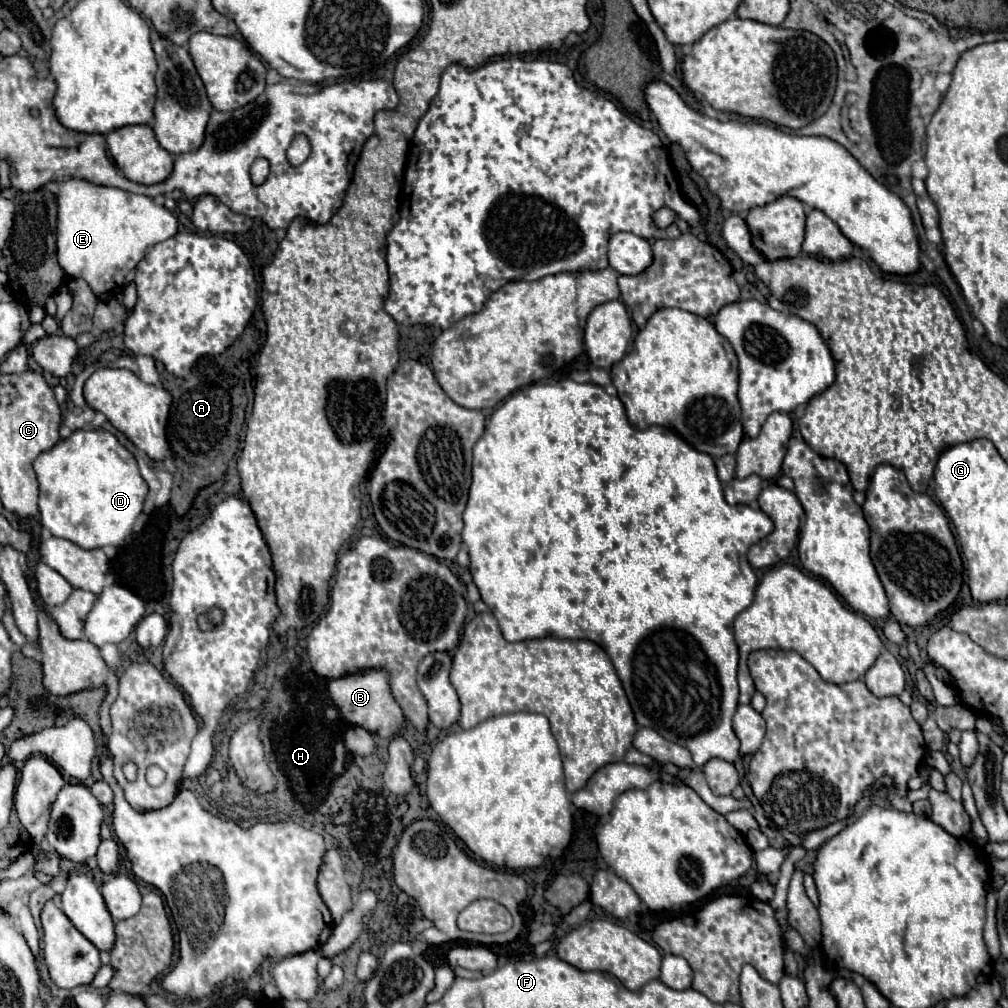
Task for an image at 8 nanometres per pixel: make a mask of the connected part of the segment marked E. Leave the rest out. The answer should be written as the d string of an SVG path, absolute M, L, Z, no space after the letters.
M76 178L60 184L58 262L68 276L86 280L96 296L118 292L126 274L146 258L146 250L172 238L176 232L178 218L150 196L96 186Z

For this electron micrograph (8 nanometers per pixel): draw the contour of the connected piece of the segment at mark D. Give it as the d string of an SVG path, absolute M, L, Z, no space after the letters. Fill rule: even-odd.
M76 430L70 438L40 454L34 462L34 472L39 484L41 525L48 528L56 538L76 542L76 546L84 546L86 550L120 546L130 536L148 494L148 484L142 480L134 456L106 430Z

